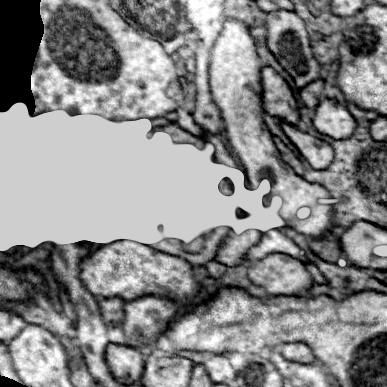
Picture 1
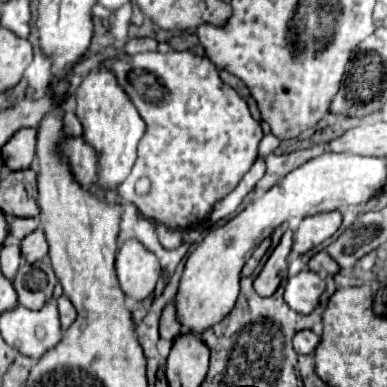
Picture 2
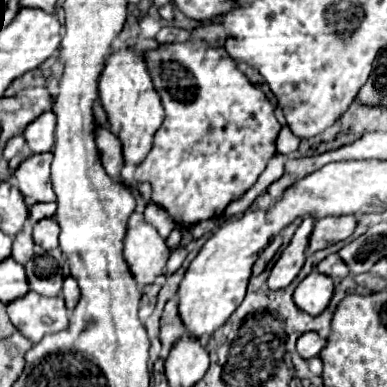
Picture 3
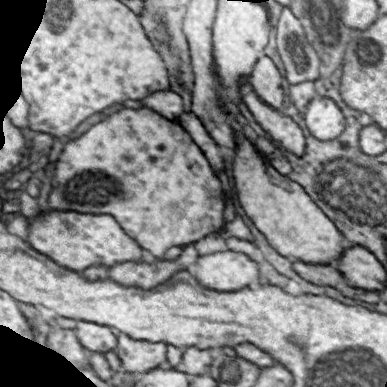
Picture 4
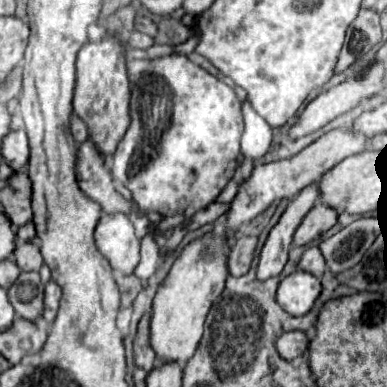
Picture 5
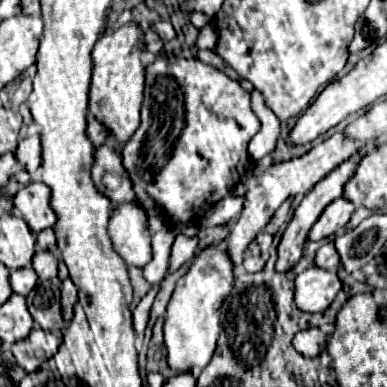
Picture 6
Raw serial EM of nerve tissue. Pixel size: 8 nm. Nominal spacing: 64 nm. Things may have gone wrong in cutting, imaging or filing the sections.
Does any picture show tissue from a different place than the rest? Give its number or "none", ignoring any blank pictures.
none

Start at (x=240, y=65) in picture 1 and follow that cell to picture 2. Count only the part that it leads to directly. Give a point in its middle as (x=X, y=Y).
(x=211, y=286)

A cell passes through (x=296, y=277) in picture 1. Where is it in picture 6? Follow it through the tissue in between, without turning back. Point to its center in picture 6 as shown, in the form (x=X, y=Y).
(x=129, y=231)

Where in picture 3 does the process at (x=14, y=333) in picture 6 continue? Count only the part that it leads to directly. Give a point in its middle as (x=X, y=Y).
(x=6, y=280)

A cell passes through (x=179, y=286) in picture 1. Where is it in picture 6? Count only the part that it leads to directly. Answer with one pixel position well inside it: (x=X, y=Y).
(x=117, y=89)

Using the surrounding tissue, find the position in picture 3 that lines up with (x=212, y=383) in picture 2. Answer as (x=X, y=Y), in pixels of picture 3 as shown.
(x=213, y=378)

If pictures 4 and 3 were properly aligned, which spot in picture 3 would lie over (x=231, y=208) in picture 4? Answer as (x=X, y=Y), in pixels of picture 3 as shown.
(x=205, y=228)

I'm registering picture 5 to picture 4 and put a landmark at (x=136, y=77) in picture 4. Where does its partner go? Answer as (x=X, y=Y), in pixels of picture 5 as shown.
(x=271, y=101)

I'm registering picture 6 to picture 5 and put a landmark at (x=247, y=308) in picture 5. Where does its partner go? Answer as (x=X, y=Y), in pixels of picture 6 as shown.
(x=262, y=306)

